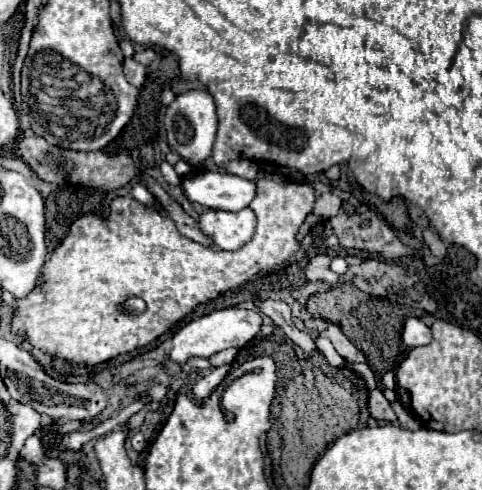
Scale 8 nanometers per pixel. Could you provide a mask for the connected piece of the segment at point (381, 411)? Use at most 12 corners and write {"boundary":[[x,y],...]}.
{"boundary":[[378,388],[368,394],[368,410],[378,422],[396,424],[390,402]]}

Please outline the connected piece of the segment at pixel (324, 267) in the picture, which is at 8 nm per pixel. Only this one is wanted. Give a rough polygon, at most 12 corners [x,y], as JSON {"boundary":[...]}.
{"boundary":[[316,258],[306,266],[306,278],[324,284],[338,284],[340,276],[330,270],[330,258]]}

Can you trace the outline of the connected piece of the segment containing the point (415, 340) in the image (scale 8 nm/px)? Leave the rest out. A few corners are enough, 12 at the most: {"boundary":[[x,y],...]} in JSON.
{"boundary":[[408,318],[402,342],[408,348],[424,346],[432,340],[430,328],[418,318]]}

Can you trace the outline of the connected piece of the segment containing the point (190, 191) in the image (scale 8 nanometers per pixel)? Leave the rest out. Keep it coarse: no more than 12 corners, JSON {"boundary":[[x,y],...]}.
{"boundary":[[200,170],[184,178],[190,202],[230,212],[246,208],[256,182]]}

